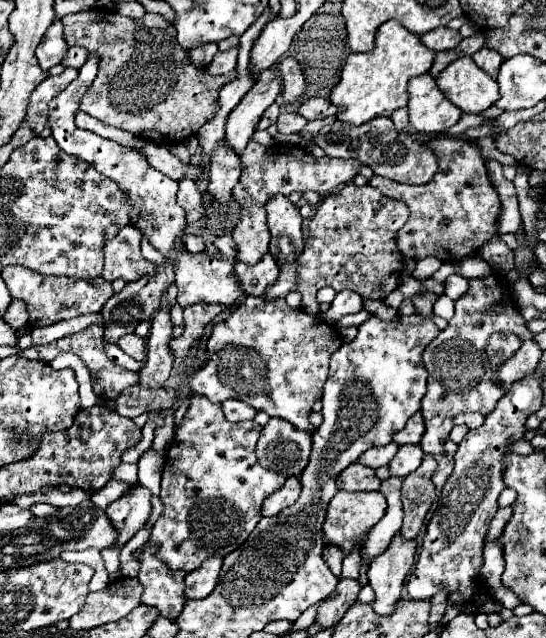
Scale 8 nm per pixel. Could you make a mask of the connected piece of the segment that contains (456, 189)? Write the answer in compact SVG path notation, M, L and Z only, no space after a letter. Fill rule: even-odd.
M448 137L430 139L426 145L436 153L438 161L438 171L426 185L404 185L378 175L368 181L382 195L406 203L410 211L406 225L396 237L398 249L406 259L424 259L432 255L448 263L478 255L480 247L496 235L496 223L502 209L500 197L488 179L480 149L470 141Z

